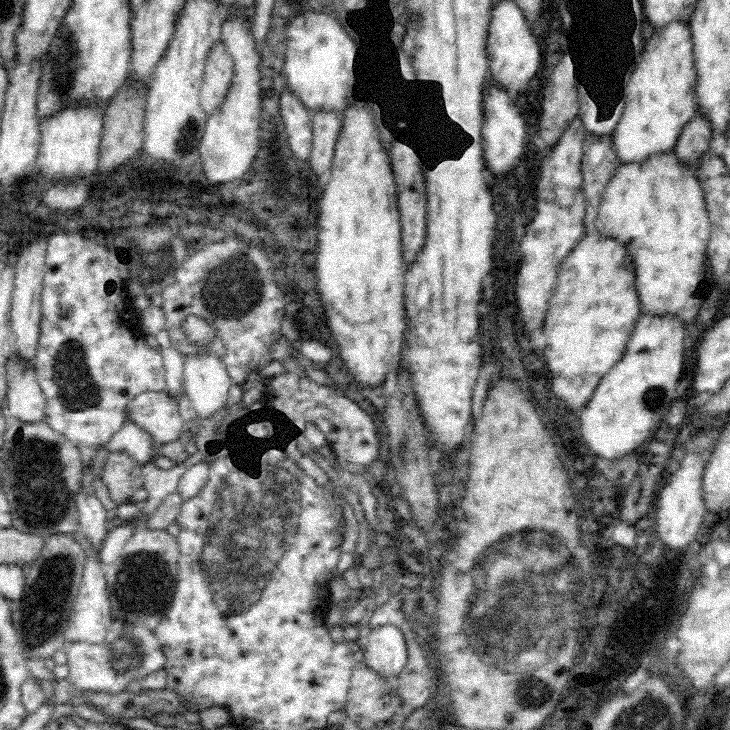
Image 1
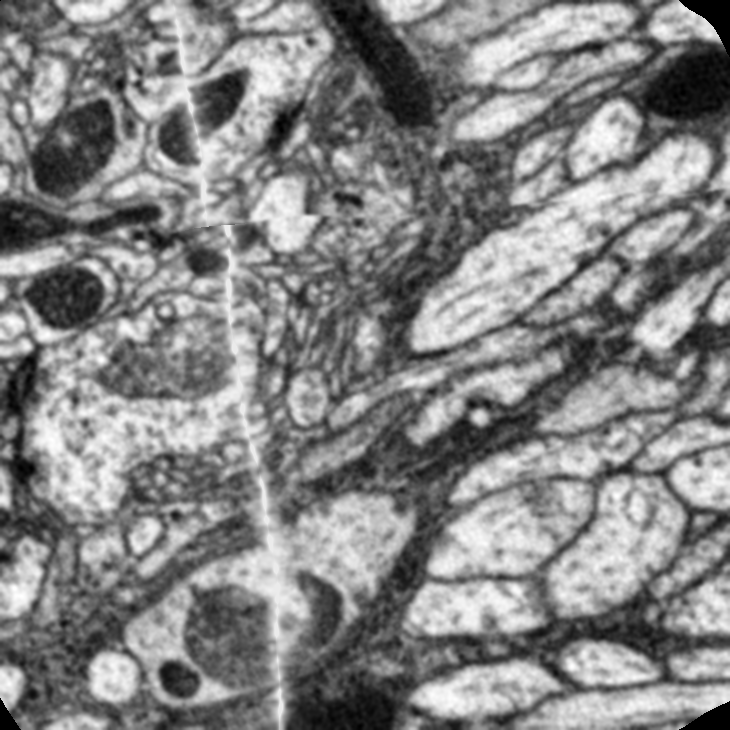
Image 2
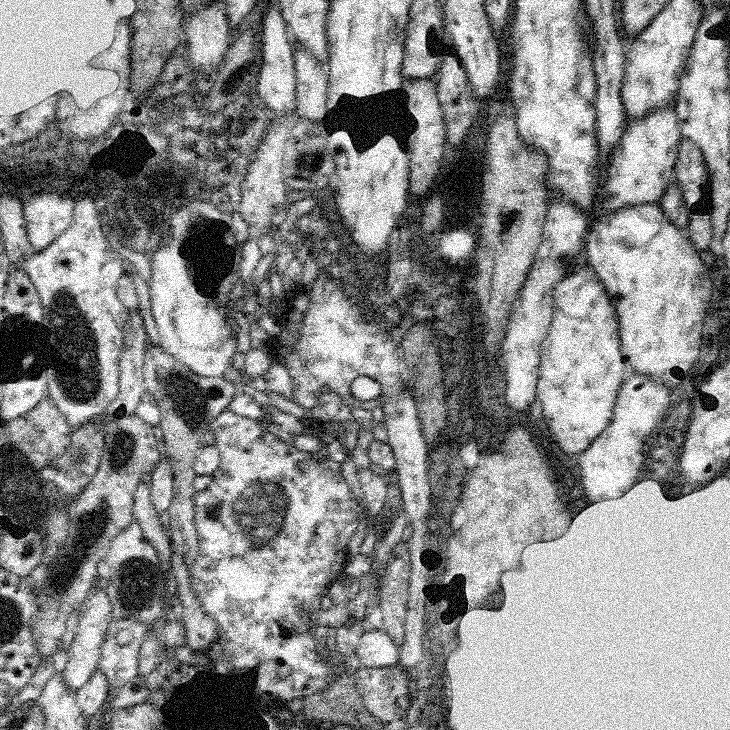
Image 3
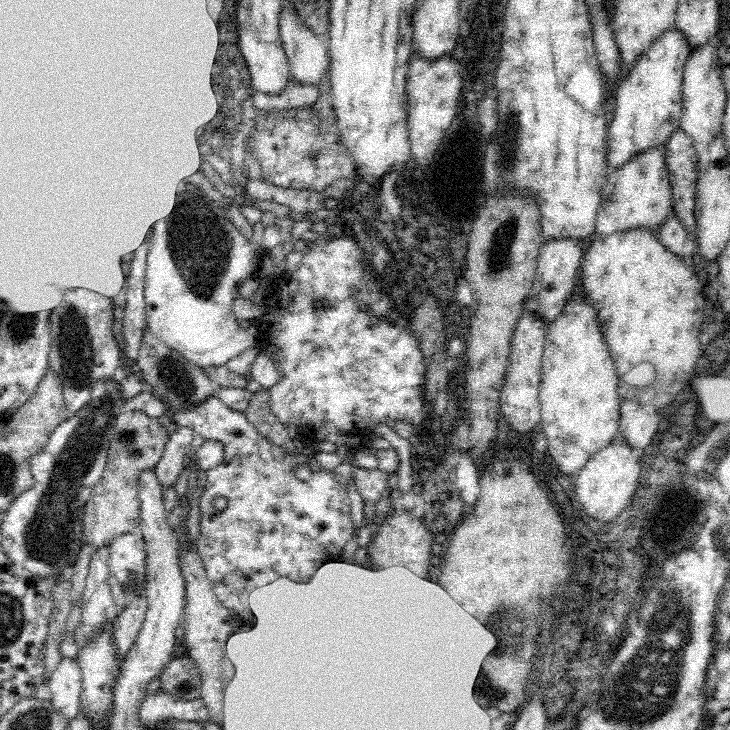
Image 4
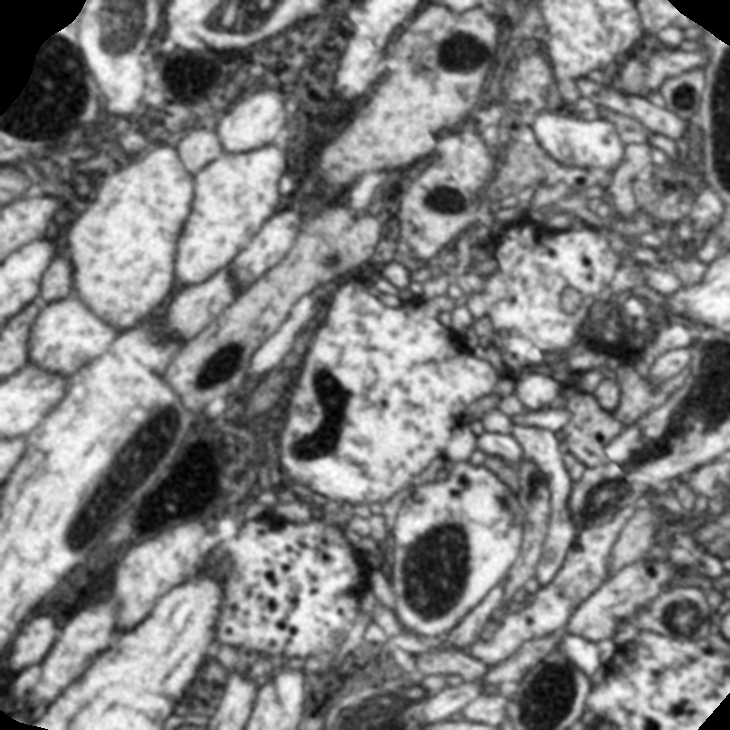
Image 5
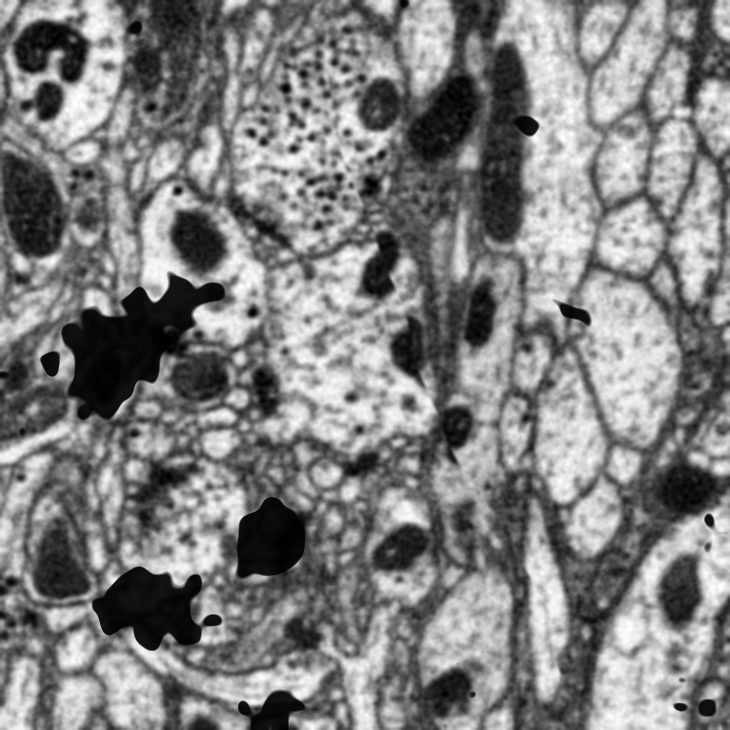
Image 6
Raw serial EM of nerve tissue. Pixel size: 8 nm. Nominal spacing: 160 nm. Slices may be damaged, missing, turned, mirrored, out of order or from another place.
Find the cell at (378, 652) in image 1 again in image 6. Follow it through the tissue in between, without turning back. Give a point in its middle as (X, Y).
(298, 675)

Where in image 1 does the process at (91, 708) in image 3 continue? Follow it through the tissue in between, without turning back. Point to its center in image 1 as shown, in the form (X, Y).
(91, 618)

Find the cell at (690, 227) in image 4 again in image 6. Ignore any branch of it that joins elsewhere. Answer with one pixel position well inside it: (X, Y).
(675, 145)

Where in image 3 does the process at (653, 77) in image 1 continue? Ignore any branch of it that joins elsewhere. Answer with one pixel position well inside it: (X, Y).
(642, 171)

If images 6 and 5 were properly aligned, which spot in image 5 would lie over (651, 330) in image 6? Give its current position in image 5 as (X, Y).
(117, 229)

